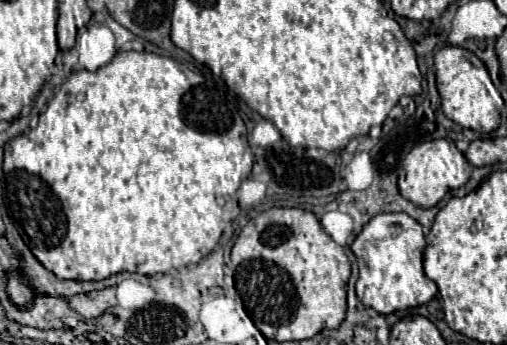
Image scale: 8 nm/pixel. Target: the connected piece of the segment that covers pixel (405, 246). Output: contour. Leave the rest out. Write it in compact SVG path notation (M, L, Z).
M407 213L375 215L351 243L351 251L355 253L359 265L359 301L381 315L389 315L409 307L419 307L431 301L437 295L437 285L423 273L425 245L427 243L421 225Z

